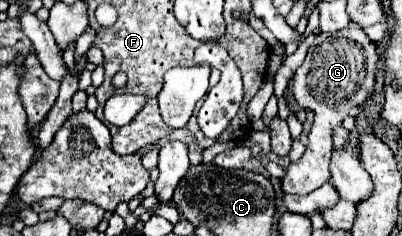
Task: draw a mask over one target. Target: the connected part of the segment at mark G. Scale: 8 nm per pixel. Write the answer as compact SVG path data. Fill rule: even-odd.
M351 21L345 29L339 29L337 33L319 33L309 45L307 57L291 81L293 97L303 109L311 109L315 113L315 121L309 133L309 145L303 159L287 167L287 175L283 177L285 193L307 195L331 177L329 161L333 151L335 129L343 125L343 119L351 109L363 105L363 101L373 95L379 61L381 55L377 51L377 45L355 21Z

